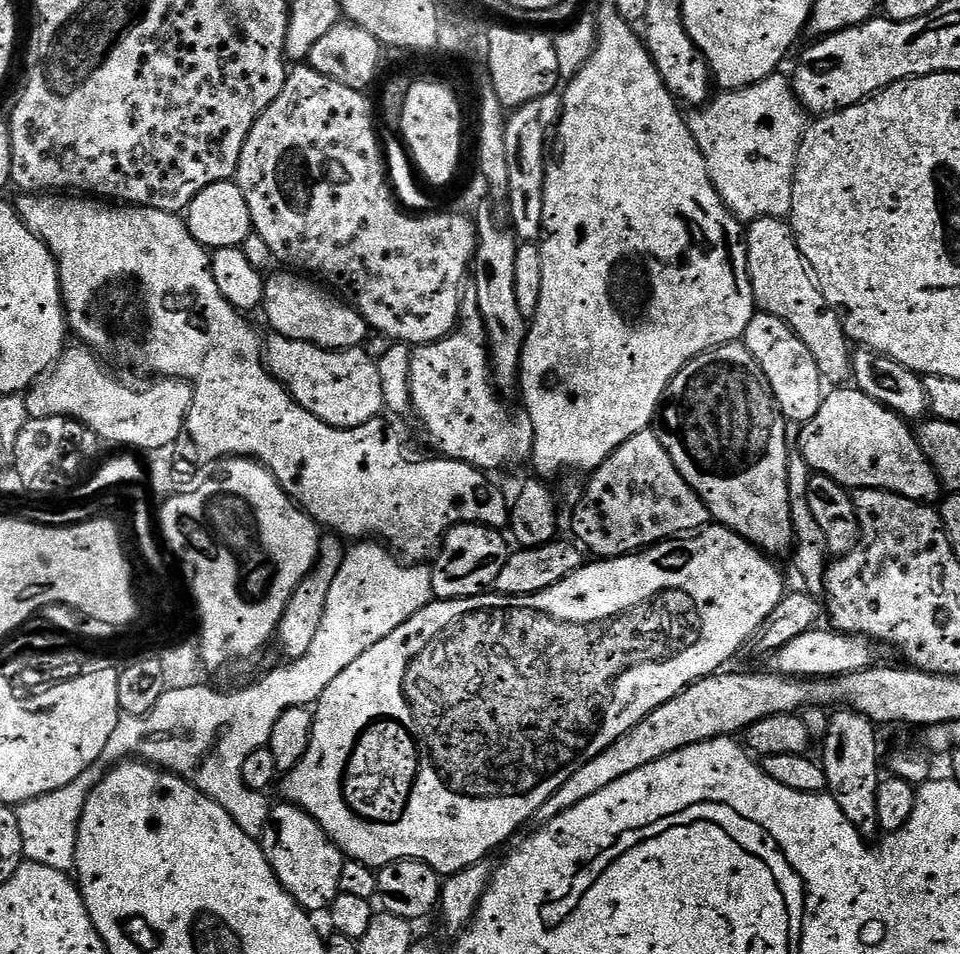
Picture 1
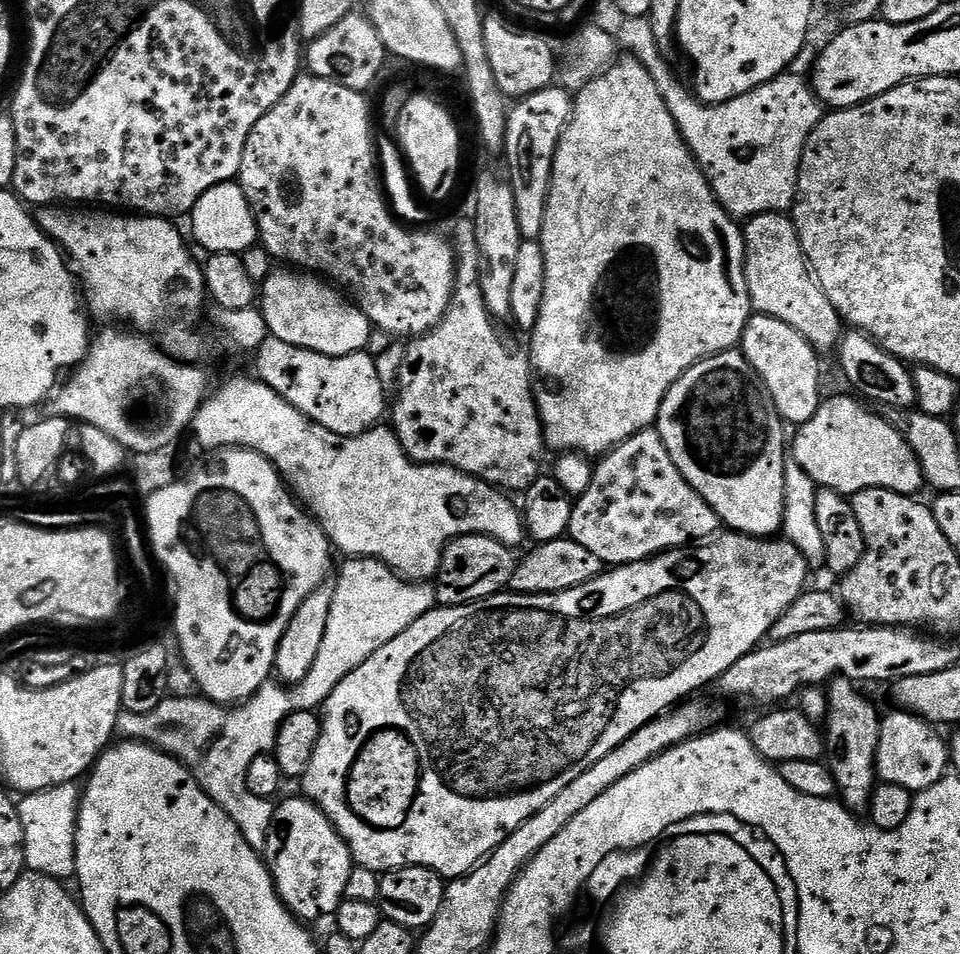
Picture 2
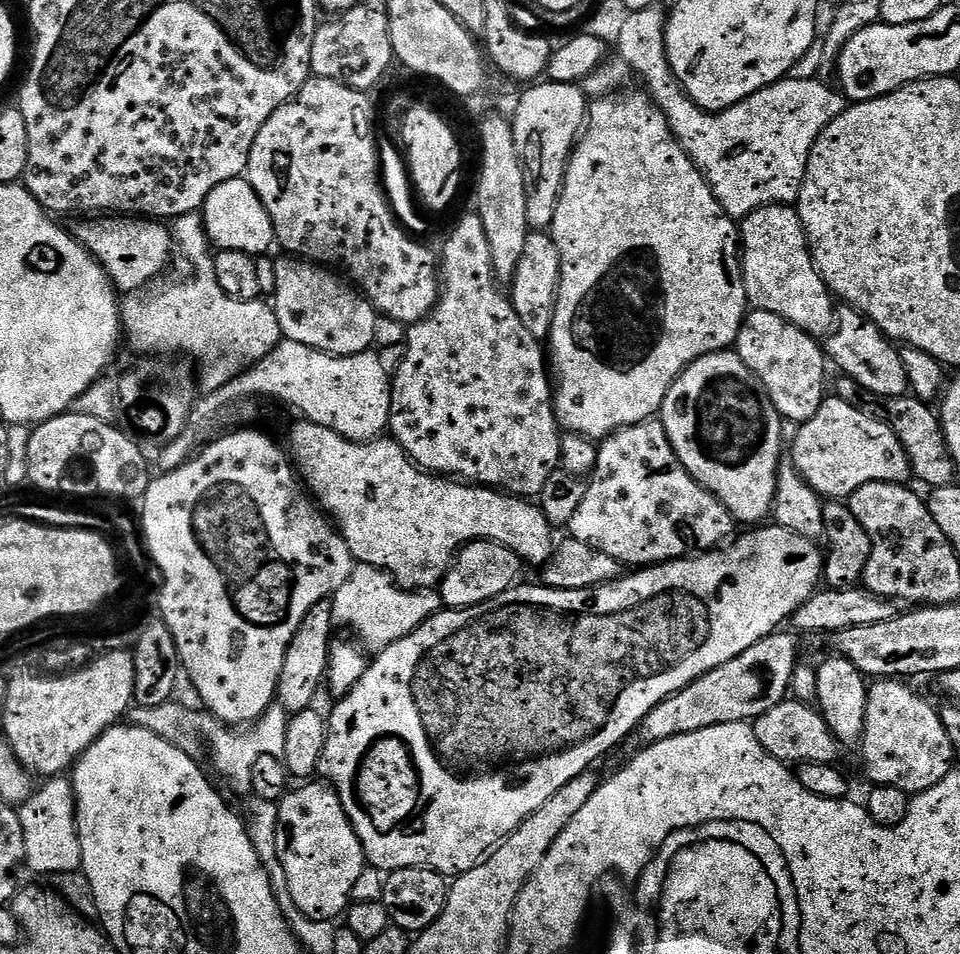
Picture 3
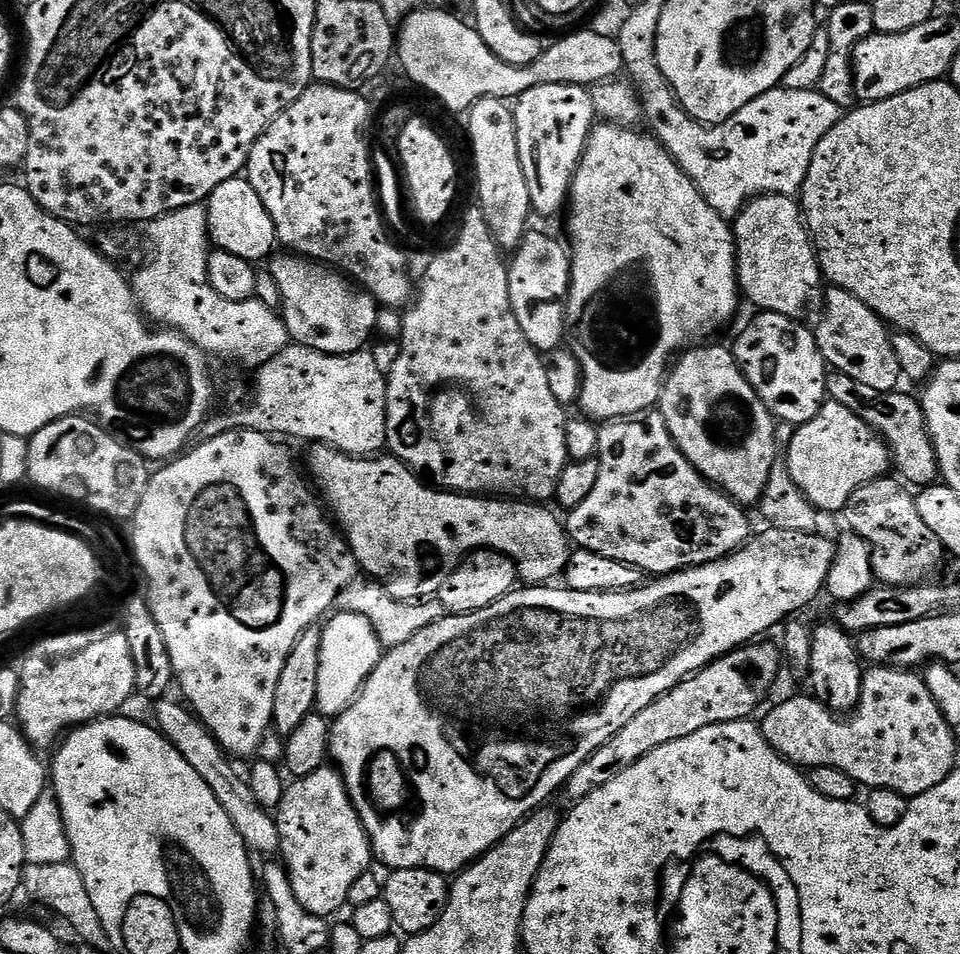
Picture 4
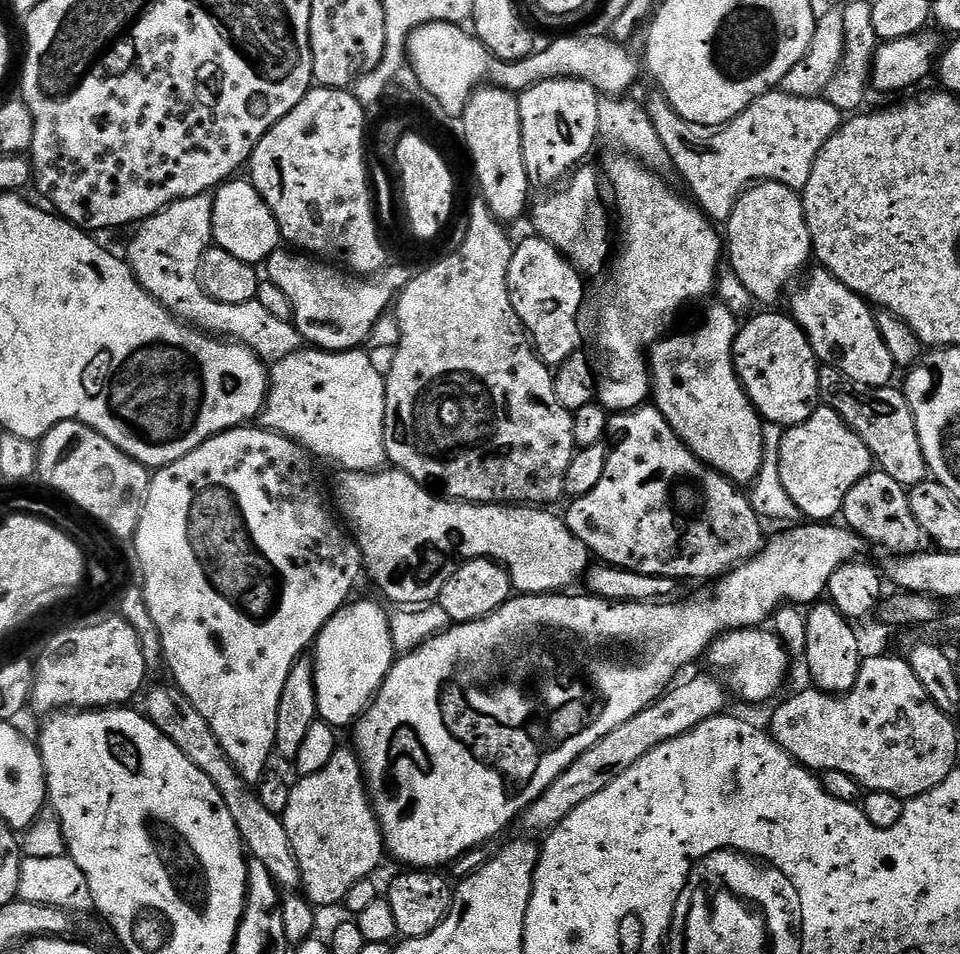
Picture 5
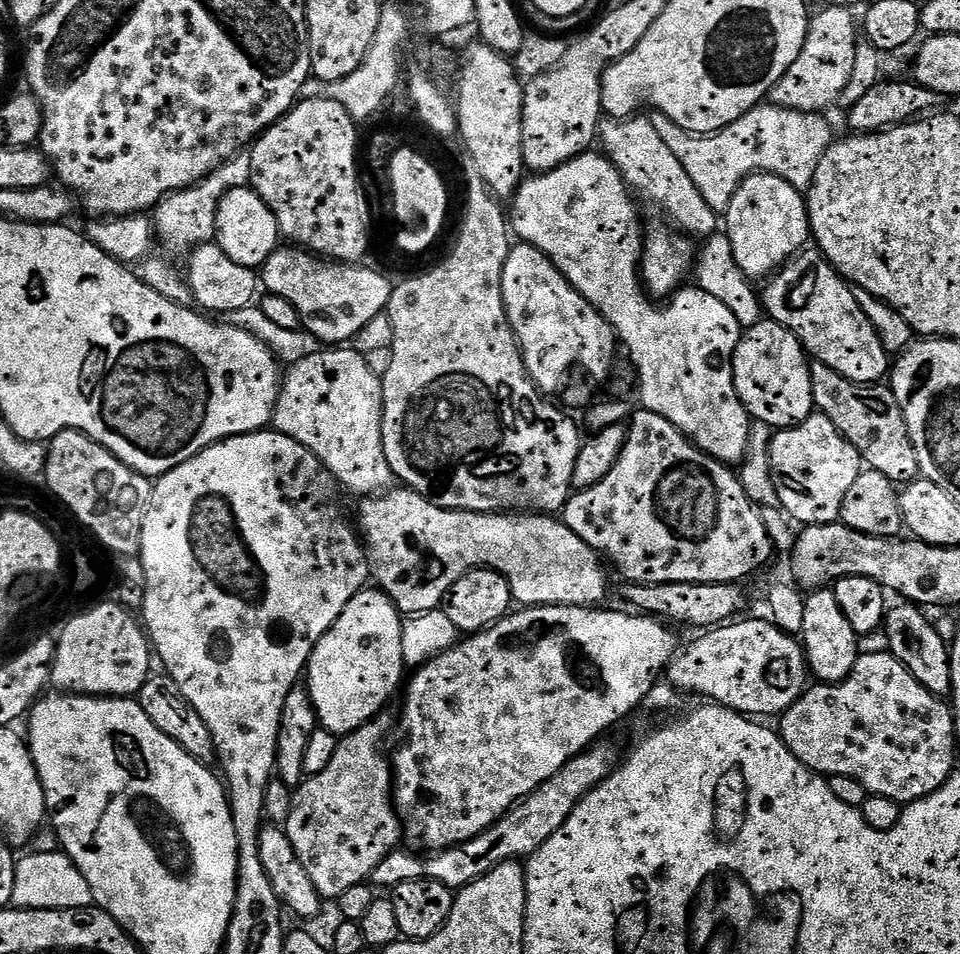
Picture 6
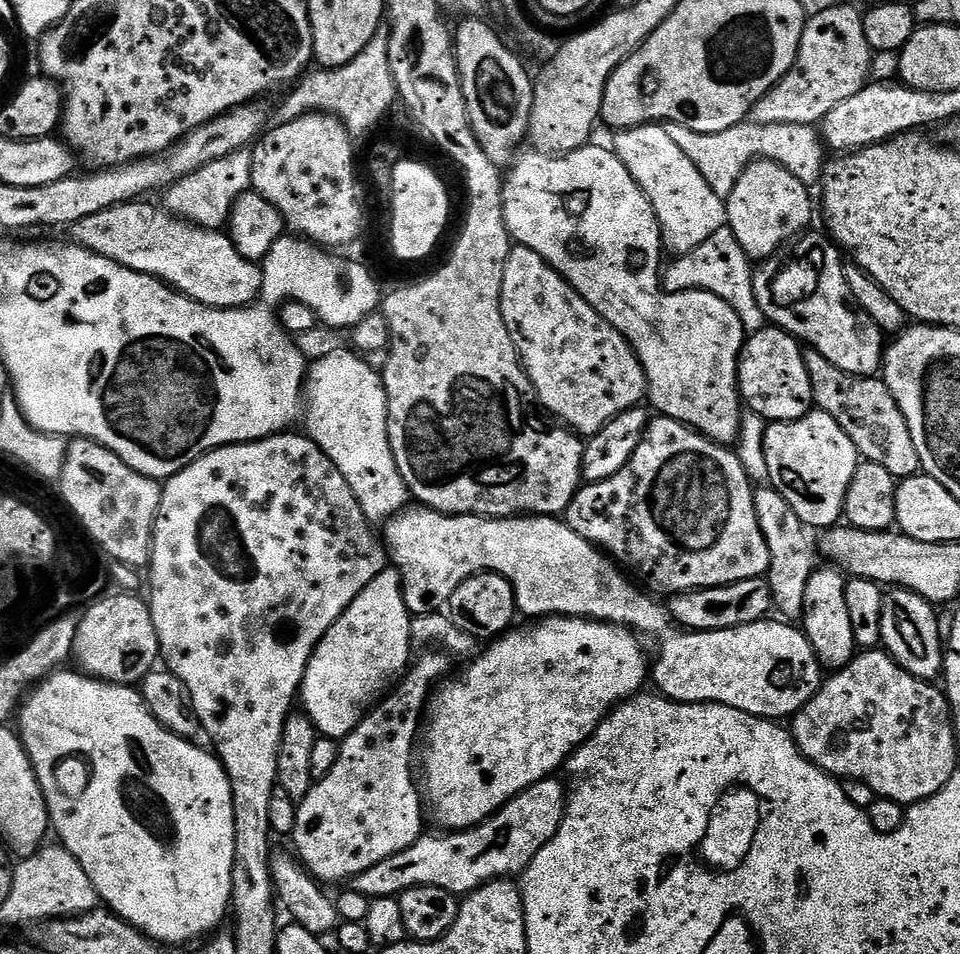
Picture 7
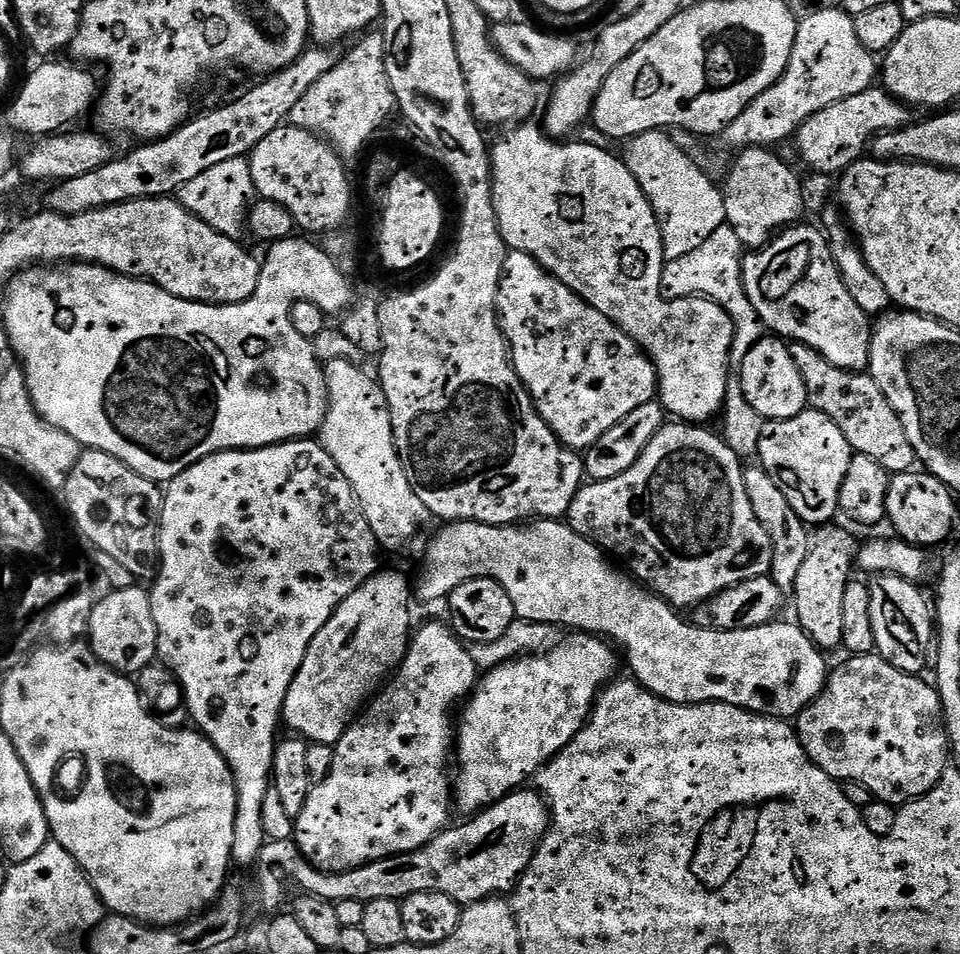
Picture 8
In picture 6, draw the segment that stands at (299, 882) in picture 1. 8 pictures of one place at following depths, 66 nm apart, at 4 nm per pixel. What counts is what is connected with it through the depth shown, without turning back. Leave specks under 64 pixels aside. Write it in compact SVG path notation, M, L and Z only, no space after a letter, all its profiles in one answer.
M381 714L364 724L356 732L350 732L347 736L339 737L336 741L336 749L334 750L334 758L330 758L330 766L326 766L326 770L322 770L322 774L307 777L301 783L300 787L295 789L292 794L292 809L290 810L290 818L286 825L286 831L290 842L293 844L294 850L297 852L298 858L302 862L302 866L306 868L306 872L310 876L310 881L314 884L317 894L325 901L339 901L342 894L346 894L346 890L350 890L350 886L358 886L365 883L371 877L373 870L378 866L378 862L382 862L382 858L386 858L391 852L397 851L399 840L402 840L402 821L397 813L394 803L394 773L390 763L389 753L384 752L384 739L388 736L388 731L394 728L394 720L388 717L388 714Z

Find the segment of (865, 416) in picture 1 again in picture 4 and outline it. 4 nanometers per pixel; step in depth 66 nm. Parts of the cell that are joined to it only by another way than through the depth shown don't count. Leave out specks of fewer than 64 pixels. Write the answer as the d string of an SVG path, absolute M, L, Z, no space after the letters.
M828 400L813 420L799 425L793 431L786 452L790 478L821 513L843 513L854 490L887 477L890 472L887 444L869 424L858 418L858 414L846 410L846 406L836 400Z

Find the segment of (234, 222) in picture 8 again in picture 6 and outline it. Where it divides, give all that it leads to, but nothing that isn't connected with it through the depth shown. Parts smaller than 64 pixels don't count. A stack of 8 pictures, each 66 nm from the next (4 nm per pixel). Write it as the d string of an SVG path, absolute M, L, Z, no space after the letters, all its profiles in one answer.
M241 150L218 166L205 180L191 184L180 192L172 192L160 201L154 212L154 232L164 244L177 244L180 248L195 250L202 244L211 244L216 239L216 215L220 203L231 188L249 187L252 175L250 162L252 153Z

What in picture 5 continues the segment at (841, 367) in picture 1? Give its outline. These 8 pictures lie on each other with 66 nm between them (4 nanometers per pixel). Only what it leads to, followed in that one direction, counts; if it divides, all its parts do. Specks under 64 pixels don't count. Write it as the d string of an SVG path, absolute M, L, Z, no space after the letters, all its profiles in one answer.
M766 180L745 188L736 199L726 228L726 258L732 262L731 271L746 286L757 305L775 305L772 303L779 298L780 291L809 267L808 259L813 259L812 235L801 193L785 184Z

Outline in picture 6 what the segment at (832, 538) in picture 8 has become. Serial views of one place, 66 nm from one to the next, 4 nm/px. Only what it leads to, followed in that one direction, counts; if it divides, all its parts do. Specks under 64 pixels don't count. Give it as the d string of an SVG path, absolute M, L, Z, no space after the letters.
M809 591L804 605L806 619L803 623L802 647L809 673L821 684L842 682L850 674L850 670L854 670L854 662L862 654L861 641L856 635L854 626L846 622L846 614L842 614L842 606L835 591Z

